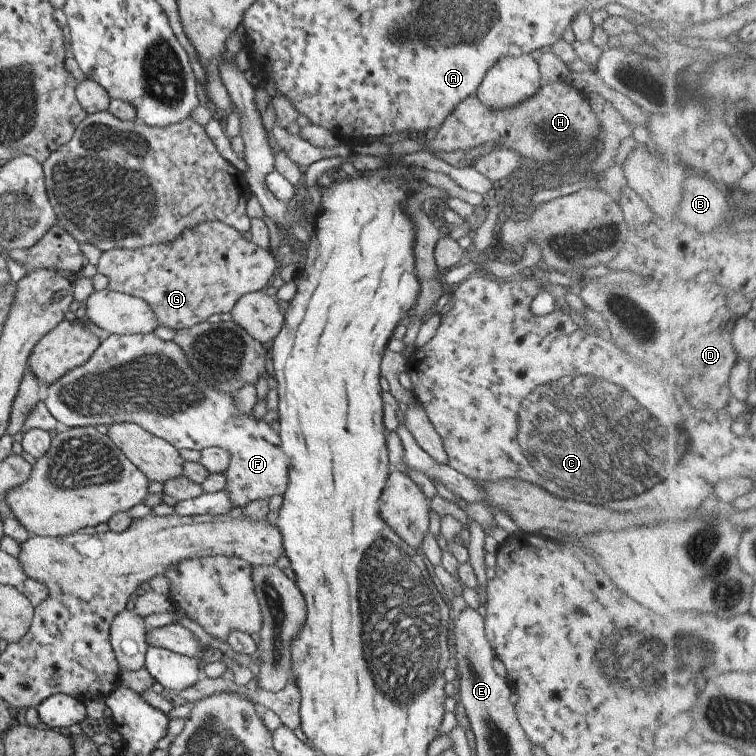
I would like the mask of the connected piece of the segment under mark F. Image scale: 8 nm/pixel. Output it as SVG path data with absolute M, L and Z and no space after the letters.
M146 333L145 335L130 334L130 335L109 335L104 340L100 341L97 348L93 351L93 354L77 368L71 369L68 373L60 376L55 382L52 382L47 386L47 396L43 401L45 408L49 414L55 418L60 428L68 427L86 427L91 425L99 428L108 428L113 423L135 423L139 428L145 430L149 434L165 440L175 447L177 450L203 450L208 446L221 447L230 454L229 463L227 469L223 472L226 476L226 483L223 491L227 491L229 498L231 499L232 506L244 507L249 501L257 499L269 499L275 494L282 496L287 486L287 471L288 465L282 448L280 447L280 440L277 434L261 420L257 421L251 418L251 413L248 415L241 415L237 413L237 410L233 407L233 397L229 395L217 392L214 388L211 388L207 384L207 380L203 380L201 376L197 376L195 371L186 363L184 353L173 341L163 341L155 337L152 333Z

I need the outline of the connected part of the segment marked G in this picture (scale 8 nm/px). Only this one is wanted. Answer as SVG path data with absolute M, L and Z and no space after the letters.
M203 221L183 231L169 244L157 243L138 249L109 249L100 253L96 272L107 278L106 288L144 300L158 325L171 330L184 329L207 320L211 314L230 312L236 300L247 293L260 291L275 276L276 262L269 250L241 238L230 226L217 221Z

